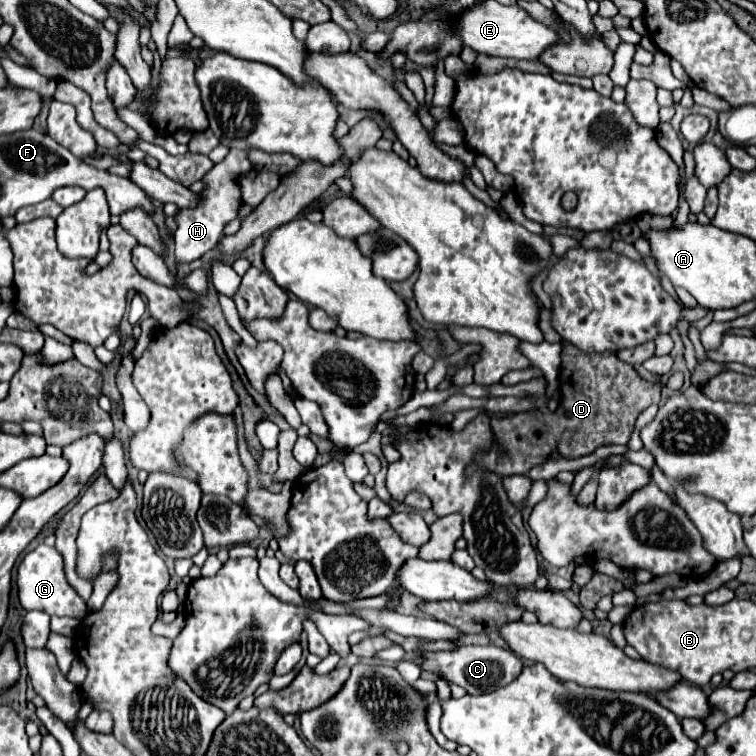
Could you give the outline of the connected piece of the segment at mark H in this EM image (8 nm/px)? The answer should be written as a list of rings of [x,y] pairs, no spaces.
[[[229,150],[225,160],[215,164],[205,174],[205,178],[203,178],[207,182],[207,188],[203,192],[205,200],[195,210],[185,210],[185,208],[179,210],[179,214],[175,218],[177,220],[177,230],[175,230],[175,264],[177,266],[201,258],[203,254],[213,250],[215,244],[223,238],[223,226],[237,216],[237,208],[241,202],[241,194],[239,194],[239,186],[235,184],[235,178],[249,170],[251,170],[251,164],[247,160],[247,152]]]

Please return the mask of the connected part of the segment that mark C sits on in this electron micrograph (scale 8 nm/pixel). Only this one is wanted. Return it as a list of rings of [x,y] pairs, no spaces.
[[[489,644],[489,646],[461,646],[453,652],[435,652],[427,654],[427,660],[421,664],[421,670],[429,670],[437,676],[445,676],[455,684],[463,686],[469,694],[485,694],[513,682],[521,674],[521,660],[507,648]]]

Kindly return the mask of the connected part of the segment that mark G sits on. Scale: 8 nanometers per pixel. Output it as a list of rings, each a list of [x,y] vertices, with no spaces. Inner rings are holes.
[[[39,544],[23,558],[23,562],[19,564],[17,584],[19,584],[19,602],[25,610],[41,610],[49,616],[71,616],[71,618],[87,614],[85,600],[73,590],[73,586],[69,586],[65,578],[61,554],[47,544]]]

